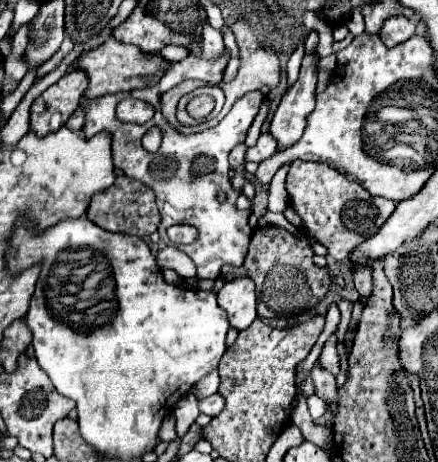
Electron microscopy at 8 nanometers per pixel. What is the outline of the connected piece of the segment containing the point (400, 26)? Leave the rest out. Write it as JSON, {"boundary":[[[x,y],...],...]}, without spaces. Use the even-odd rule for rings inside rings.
{"boundary":[[[392,17],[382,27],[380,39],[386,47],[396,47],[396,45],[404,43],[406,39],[410,39],[414,33],[416,33],[414,21],[410,21],[408,17]]]}

